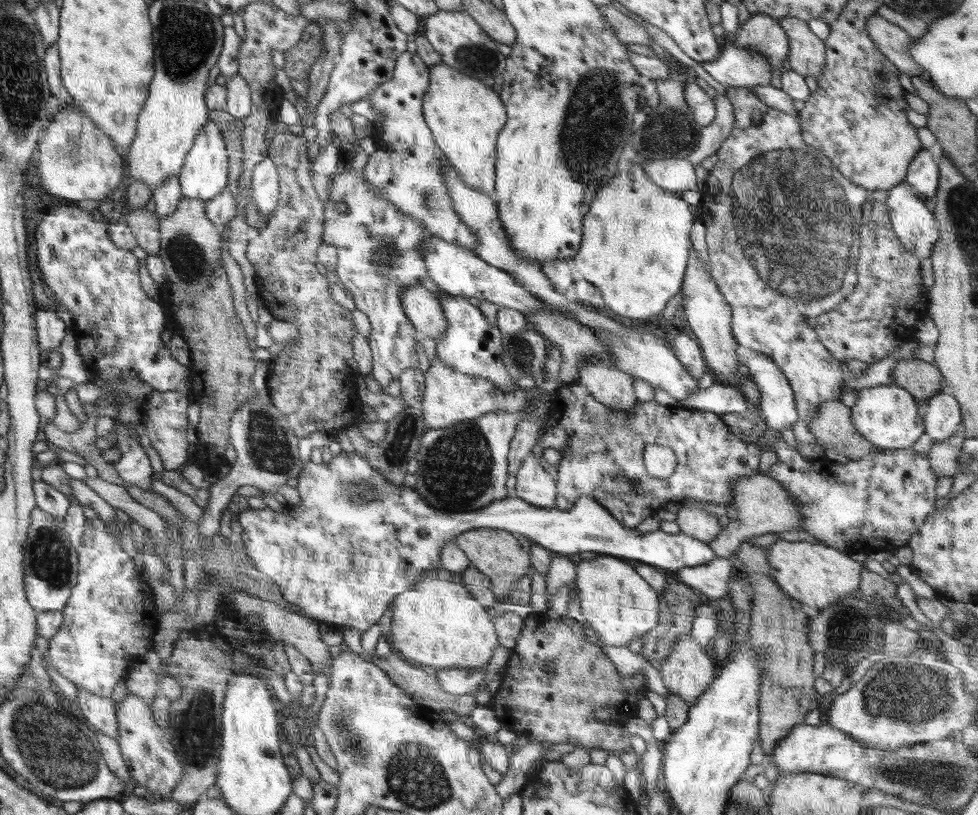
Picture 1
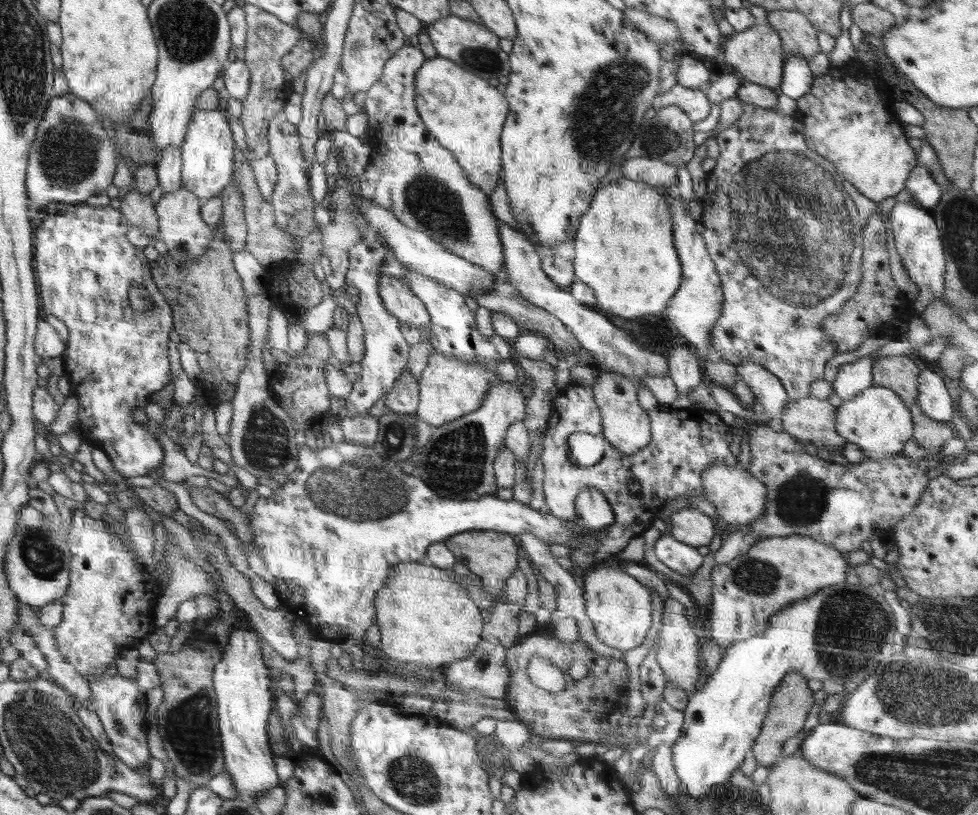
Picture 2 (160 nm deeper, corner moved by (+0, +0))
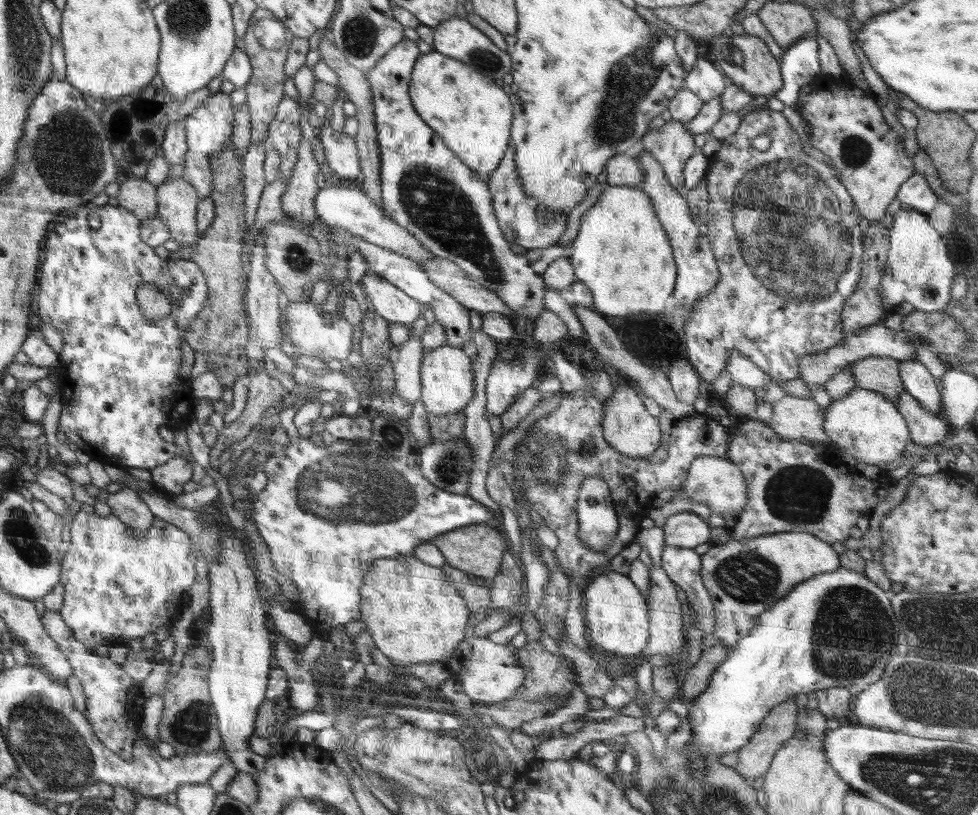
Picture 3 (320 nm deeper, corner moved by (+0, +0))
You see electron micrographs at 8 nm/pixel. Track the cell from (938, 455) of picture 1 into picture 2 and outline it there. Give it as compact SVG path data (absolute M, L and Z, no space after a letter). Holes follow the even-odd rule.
M924 415L913 417L913 436L930 454L941 451L944 442L952 440L956 435L953 425L948 422L938 422Z

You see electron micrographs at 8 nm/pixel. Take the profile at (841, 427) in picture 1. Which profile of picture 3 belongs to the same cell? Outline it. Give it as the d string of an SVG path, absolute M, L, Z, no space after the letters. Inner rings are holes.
M783 394L782 398L773 402L772 405L772 418L764 422L776 432L776 434L779 434L782 438L809 441L814 445L823 442L832 450L832 440L829 440L828 435L823 431L826 409L820 407L813 398L805 399Z

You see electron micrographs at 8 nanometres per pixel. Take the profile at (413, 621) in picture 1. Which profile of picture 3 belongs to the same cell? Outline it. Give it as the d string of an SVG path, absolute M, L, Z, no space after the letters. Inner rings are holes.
M413 555L380 558L372 562L372 568L368 570L368 582L364 582L364 590L360 590L360 594L364 594L364 602L360 602L360 606L364 606L364 618L360 618L360 621L366 625L377 649L394 665L406 667L419 662L442 660L465 640L464 632L470 618L471 611L466 610L466 602L456 590L441 568L429 566Z

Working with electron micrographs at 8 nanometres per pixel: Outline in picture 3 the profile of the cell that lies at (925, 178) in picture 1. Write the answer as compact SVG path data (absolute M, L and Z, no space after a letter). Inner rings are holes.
M917 172L900 185L897 198L904 208L926 215L932 212L940 201L939 195L930 189L926 178Z

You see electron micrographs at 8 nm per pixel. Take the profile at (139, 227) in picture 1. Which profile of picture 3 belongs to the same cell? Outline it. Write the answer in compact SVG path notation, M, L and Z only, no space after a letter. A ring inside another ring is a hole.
M140 177L121 179L113 190L119 206L141 222L157 217L157 187Z

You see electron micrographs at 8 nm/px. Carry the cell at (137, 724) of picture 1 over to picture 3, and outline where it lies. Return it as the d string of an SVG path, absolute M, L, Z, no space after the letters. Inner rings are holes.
M46 611L41 617L42 625L58 645L60 652L66 655L73 668L73 674L83 686L86 695L86 719L91 723L92 730L111 751L115 751L124 759L132 756L133 739L138 734L144 706L144 698L140 685L118 663L109 657L100 657L94 650L80 644L72 638L60 613Z

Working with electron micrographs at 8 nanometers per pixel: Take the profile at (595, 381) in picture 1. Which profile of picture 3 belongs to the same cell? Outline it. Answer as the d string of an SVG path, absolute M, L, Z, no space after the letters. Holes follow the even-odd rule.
M628 384L618 385L610 398L604 399L607 412L604 417L605 437L610 445L622 454L632 458L650 457L661 444L658 419L652 416L638 393Z

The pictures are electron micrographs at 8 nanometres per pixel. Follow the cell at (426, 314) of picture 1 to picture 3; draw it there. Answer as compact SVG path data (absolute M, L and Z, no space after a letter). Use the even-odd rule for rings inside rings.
M366 273L361 278L361 282L370 309L389 323L398 322L406 326L413 323L424 309L417 300L384 280L379 274Z

